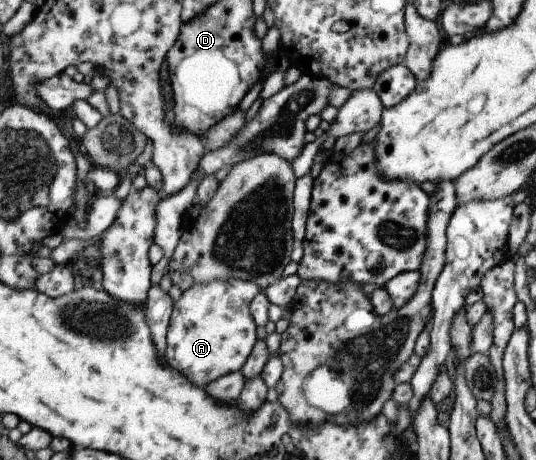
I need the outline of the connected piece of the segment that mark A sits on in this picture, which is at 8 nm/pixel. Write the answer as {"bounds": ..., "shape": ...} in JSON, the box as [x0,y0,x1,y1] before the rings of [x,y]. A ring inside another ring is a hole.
{"bounds":[163,278,263,386],"shape":[[[229,278],[227,281],[208,281],[184,289],[171,308],[163,352],[165,363],[184,374],[196,386],[206,386],[224,374],[241,369],[255,345],[257,331],[249,311],[249,304],[259,292],[263,291],[256,283],[237,278]]]}

